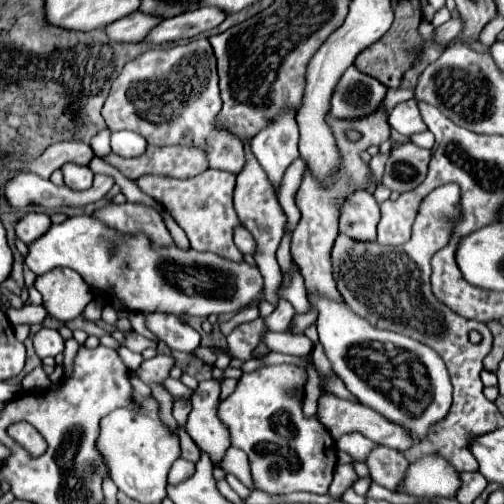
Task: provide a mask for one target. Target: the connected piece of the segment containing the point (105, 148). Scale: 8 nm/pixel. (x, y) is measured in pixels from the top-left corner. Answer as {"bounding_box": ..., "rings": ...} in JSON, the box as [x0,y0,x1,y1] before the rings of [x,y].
{"bounding_box":[90,129,112,157],"rings":[[[104,129],[96,139],[92,139],[92,145],[90,147],[94,149],[94,153],[98,157],[108,157],[112,153],[112,149],[110,149],[110,131]]]}

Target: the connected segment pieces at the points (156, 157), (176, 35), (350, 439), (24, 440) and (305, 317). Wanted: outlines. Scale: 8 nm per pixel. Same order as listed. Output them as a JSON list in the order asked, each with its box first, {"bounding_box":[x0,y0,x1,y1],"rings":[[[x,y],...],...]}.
[{"bounding_box":[104,147,208,179],"rings":[[[148,147],[148,151],[134,159],[110,155],[104,159],[114,165],[128,179],[140,179],[144,175],[162,175],[174,179],[190,179],[208,169],[204,151],[198,147]]]},{"bounding_box":[146,7,224,43],"rings":[[[202,7],[196,11],[188,11],[184,15],[176,15],[170,19],[160,21],[148,35],[146,35],[146,43],[170,43],[170,41],[178,41],[178,39],[190,39],[196,37],[198,33],[210,31],[212,27],[220,25],[224,21],[224,13],[216,11],[214,7]]]},{"bounding_box":[336,433,376,463],"rings":[[[346,433],[336,441],[336,445],[338,445],[338,451],[344,451],[346,455],[350,455],[354,463],[364,461],[368,453],[376,447],[376,443],[366,439],[362,433]]]},{"bounding_box":[8,421,46,457],"rings":[[[20,421],[20,423],[14,423],[14,425],[10,425],[8,427],[8,435],[16,441],[16,443],[20,443],[32,457],[36,455],[42,455],[44,451],[46,451],[46,441],[44,441],[44,437],[30,425],[30,423],[26,423],[26,421]]]},{"bounding_box":[290,305,316,335],"rings":[[[310,305],[310,309],[306,311],[306,313],[296,313],[294,317],[292,317],[292,323],[290,323],[290,331],[294,333],[294,335],[302,335],[310,325],[314,325],[316,323],[316,311],[314,311],[314,307]]]}]

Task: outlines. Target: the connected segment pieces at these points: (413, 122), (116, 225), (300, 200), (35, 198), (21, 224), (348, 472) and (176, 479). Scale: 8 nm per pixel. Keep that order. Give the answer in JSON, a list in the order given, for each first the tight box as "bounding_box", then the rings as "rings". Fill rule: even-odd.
[{"bounding_box":[388,99,426,137],"rings":[[[416,99],[398,103],[394,107],[394,111],[390,113],[388,123],[390,123],[392,129],[396,129],[398,133],[402,133],[406,137],[410,137],[414,133],[420,133],[420,131],[426,131],[426,125],[424,125],[424,121],[420,117],[420,109],[418,109]]]},{"bounding_box":[92,203,174,247],"rings":[[[108,203],[102,209],[96,209],[92,213],[98,221],[106,223],[110,229],[116,229],[124,235],[138,235],[144,233],[154,245],[170,247],[174,245],[174,239],[160,215],[158,209],[144,205],[144,203]]]},{"bounding_box":[290,111,390,303],"rings":[[[376,111],[376,115],[370,115],[368,119],[354,119],[354,121],[338,121],[338,119],[332,119],[328,115],[328,123],[330,123],[330,127],[332,127],[332,131],[336,135],[336,143],[340,143],[340,151],[344,151],[344,167],[340,169],[336,183],[328,188],[318,183],[312,175],[308,175],[308,171],[304,173],[302,185],[300,185],[298,195],[296,195],[296,203],[300,207],[302,219],[300,219],[298,227],[292,233],[290,245],[292,245],[292,257],[300,265],[300,273],[304,277],[304,281],[306,281],[306,291],[310,295],[314,291],[320,297],[324,295],[324,299],[344,303],[344,299],[340,297],[340,291],[336,287],[336,279],[334,279],[334,273],[332,273],[332,259],[330,259],[332,245],[334,245],[334,241],[338,237],[340,205],[352,191],[366,189],[366,181],[370,177],[370,171],[364,167],[364,163],[360,159],[360,153],[370,145],[380,145],[386,139],[390,139],[390,127],[384,121],[382,111]],[[348,129],[358,131],[360,139],[350,141],[346,137]]]},{"bounding_box":[6,173,114,207],"rings":[[[20,173],[6,185],[6,199],[14,207],[36,203],[44,207],[82,207],[102,199],[112,189],[114,179],[110,175],[96,175],[90,189],[74,191],[66,185],[56,187],[52,181],[38,177],[36,173]]]},{"bounding_box":[16,213,50,245],"rings":[[[26,213],[18,223],[16,223],[16,235],[28,245],[36,241],[44,231],[50,227],[50,217],[46,213]]]},{"bounding_box":[328,463,358,493],"rings":[[[352,463],[338,465],[336,473],[334,473],[334,481],[332,481],[328,493],[344,493],[348,487],[352,487],[356,483],[356,479],[358,479],[358,475],[356,475]]]},{"bounding_box":[168,457,194,485],"rings":[[[180,457],[180,459],[174,461],[174,465],[172,465],[170,473],[168,473],[168,483],[178,485],[178,483],[182,483],[184,479],[188,479],[192,475],[194,475],[194,463]]]}]

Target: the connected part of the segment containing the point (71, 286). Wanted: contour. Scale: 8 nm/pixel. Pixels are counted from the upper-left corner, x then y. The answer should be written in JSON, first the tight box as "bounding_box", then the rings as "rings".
{"bounding_box":[34,267,92,321],"rings":[[[64,267],[38,275],[34,287],[42,293],[48,315],[60,321],[80,317],[82,309],[92,301],[88,283],[76,271]]]}

